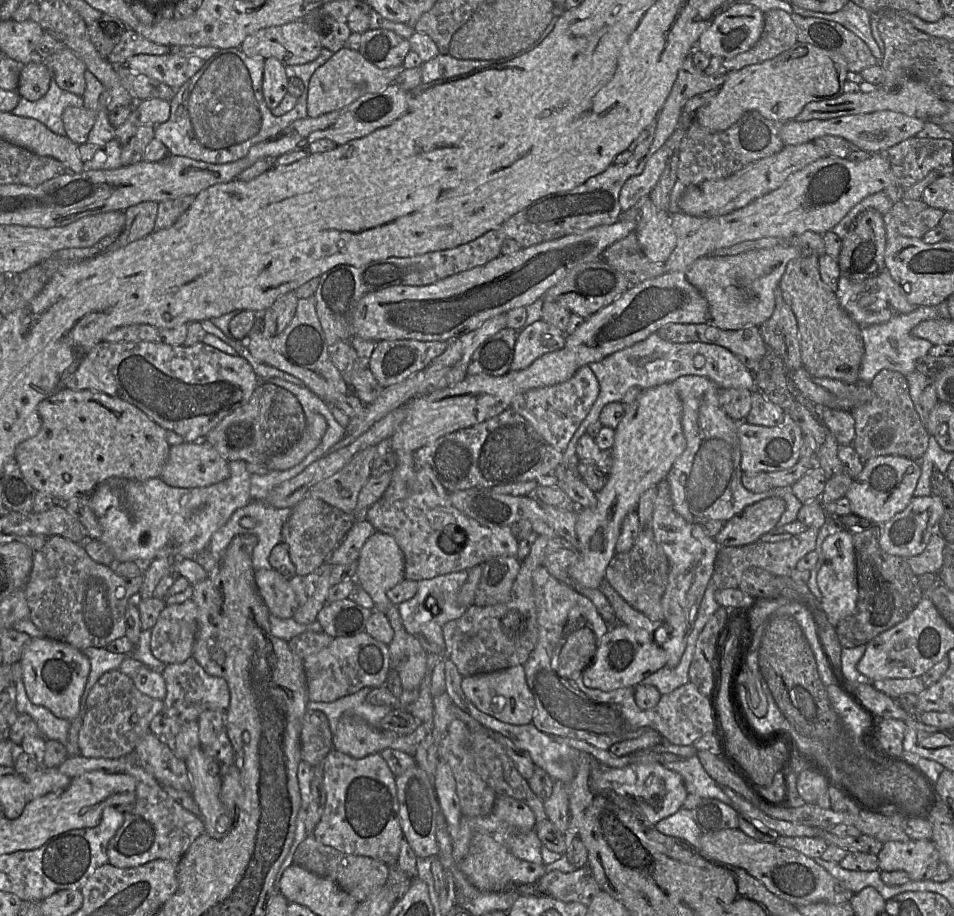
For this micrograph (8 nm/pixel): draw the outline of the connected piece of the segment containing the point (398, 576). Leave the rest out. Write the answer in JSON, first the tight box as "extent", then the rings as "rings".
{"extent":[355,531,404,613],"rings":[[[376,531],[363,545],[357,559],[355,582],[371,597],[374,609],[386,613],[395,606],[387,597],[387,591],[396,586],[404,578],[404,554],[395,539],[386,533]]]}

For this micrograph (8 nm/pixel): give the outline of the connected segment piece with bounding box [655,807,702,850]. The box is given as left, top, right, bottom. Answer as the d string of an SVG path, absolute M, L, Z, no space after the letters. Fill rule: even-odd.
M679 809L673 815L655 824L656 829L667 836L683 839L700 850L701 830L692 818L692 811Z

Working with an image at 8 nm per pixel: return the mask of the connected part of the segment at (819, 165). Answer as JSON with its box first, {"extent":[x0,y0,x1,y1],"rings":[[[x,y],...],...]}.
{"extent":[664,154,895,272],"rings":[[[871,154],[863,162],[823,157],[798,170],[772,192],[746,206],[716,217],[694,217],[683,212],[672,214],[676,247],[664,263],[667,272],[682,271],[698,258],[715,250],[765,237],[791,238],[806,231],[824,234],[869,195],[895,185],[890,163],[882,154]]]}

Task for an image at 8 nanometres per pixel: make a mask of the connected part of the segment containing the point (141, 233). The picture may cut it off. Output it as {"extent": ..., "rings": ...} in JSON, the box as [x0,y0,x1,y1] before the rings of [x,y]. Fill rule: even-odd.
{"extent":[105,201,159,251],"rings":[[[144,201],[130,206],[125,212],[126,223],[117,239],[105,251],[114,251],[142,239],[154,231],[159,202]]]}

